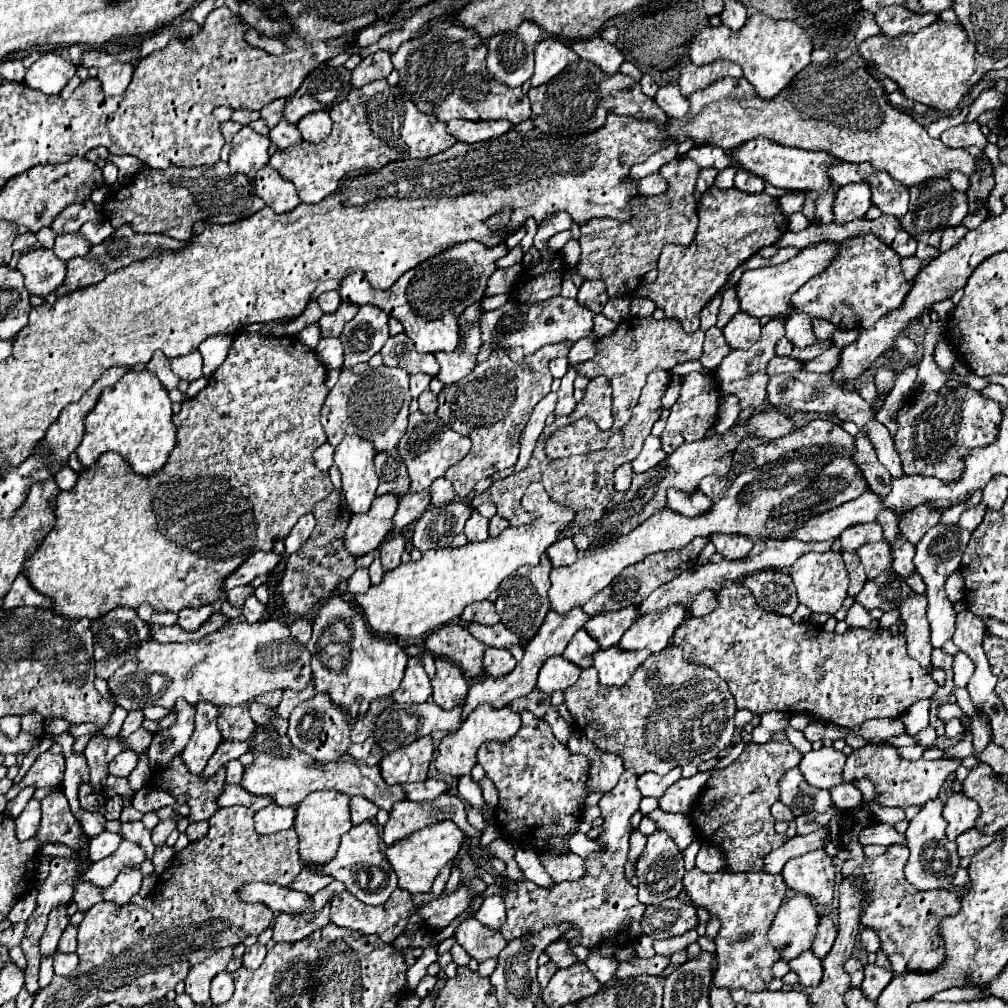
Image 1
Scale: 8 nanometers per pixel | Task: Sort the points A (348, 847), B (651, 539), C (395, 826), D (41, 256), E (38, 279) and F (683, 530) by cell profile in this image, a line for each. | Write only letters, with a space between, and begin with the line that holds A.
A
B F
C
D E

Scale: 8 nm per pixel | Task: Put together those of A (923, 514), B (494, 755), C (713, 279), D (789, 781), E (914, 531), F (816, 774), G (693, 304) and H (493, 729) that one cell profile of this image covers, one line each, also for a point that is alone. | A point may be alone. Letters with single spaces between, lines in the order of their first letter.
A E
B
C G
D
F
H

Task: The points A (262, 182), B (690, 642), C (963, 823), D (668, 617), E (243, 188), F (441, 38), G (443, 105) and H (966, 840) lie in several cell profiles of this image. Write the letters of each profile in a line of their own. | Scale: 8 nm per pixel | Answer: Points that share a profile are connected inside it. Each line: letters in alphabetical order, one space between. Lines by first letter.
A
B
C
D
E
F G
H

